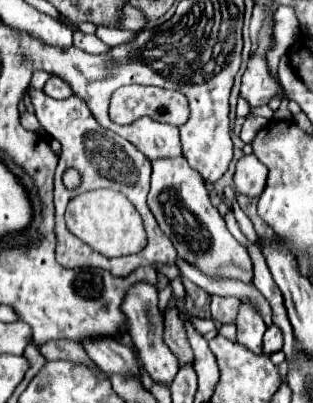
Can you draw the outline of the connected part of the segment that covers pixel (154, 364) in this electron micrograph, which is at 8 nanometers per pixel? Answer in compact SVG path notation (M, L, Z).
M135 283L123 303L121 303L121 313L125 315L125 323L129 329L129 335L143 359L145 369L149 371L149 375L153 377L153 381L157 383L165 383L171 385L171 381L175 379L177 371L179 371L179 363L177 357L169 351L169 347L163 343L163 315L157 309L157 289L151 283Z

